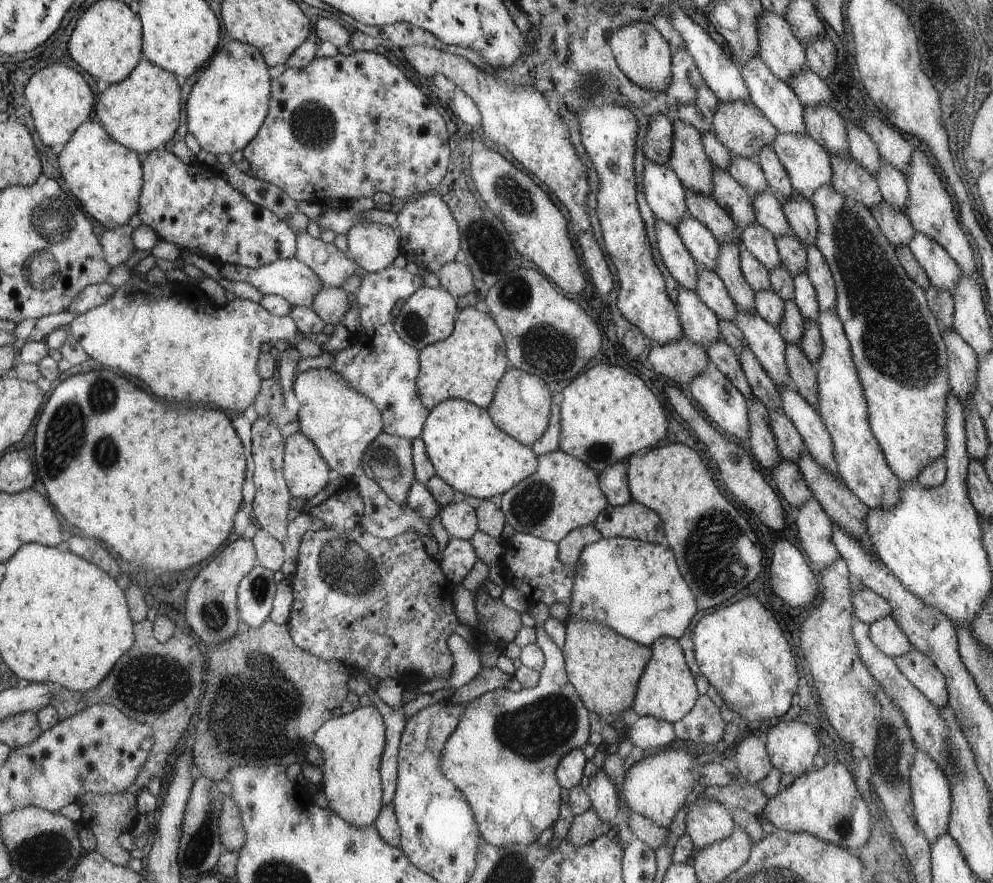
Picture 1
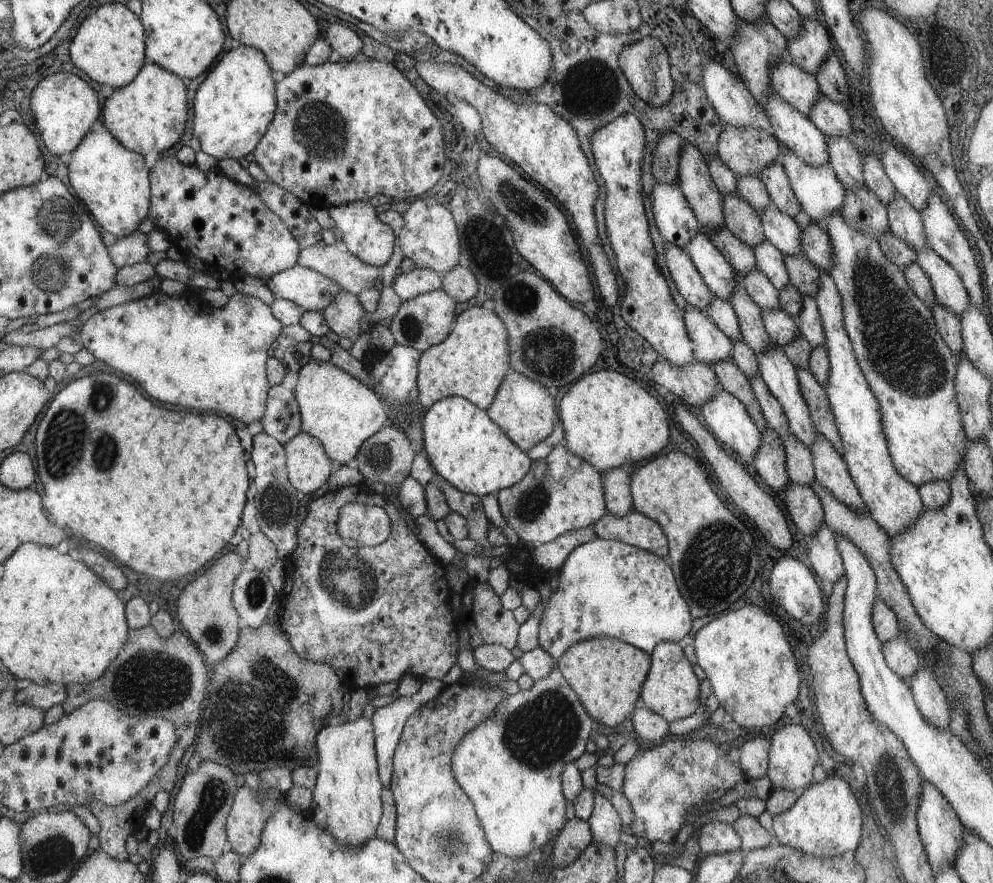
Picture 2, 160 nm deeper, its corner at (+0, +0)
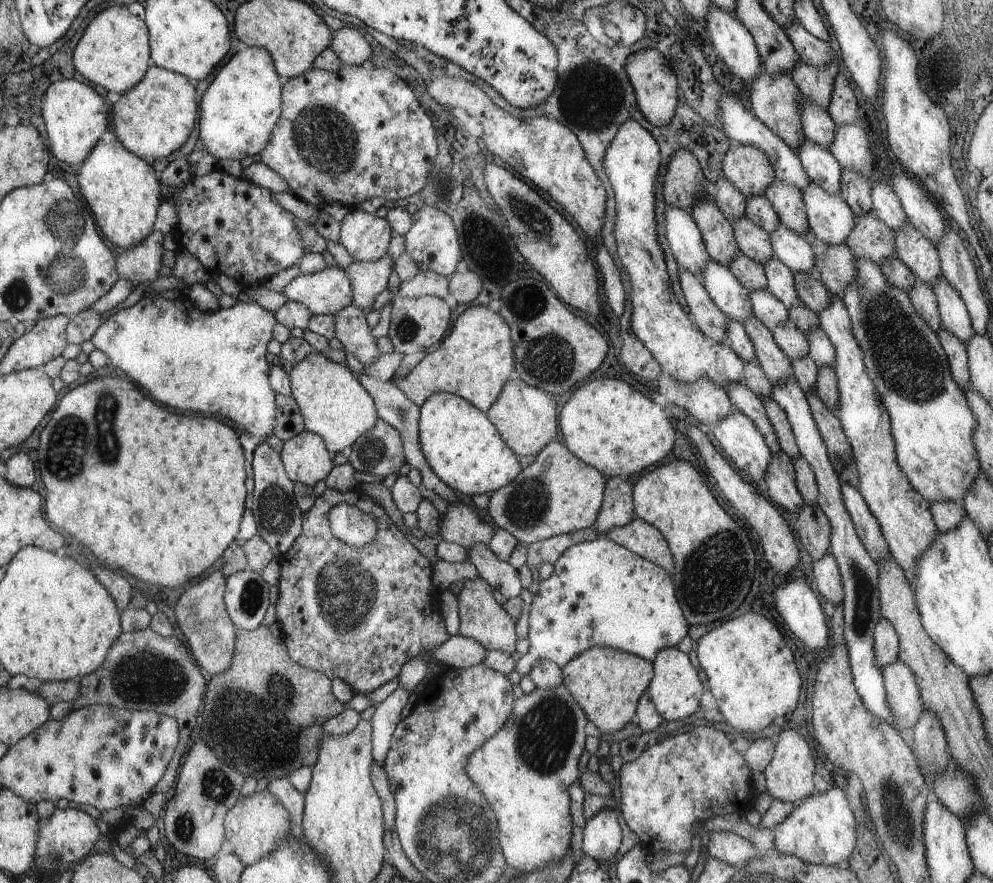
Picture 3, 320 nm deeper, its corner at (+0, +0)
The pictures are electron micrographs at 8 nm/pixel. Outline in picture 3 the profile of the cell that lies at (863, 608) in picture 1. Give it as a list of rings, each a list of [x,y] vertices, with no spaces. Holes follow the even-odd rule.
[[[882,616],[875,626],[873,641],[876,667],[883,669],[898,661],[898,635],[892,624]]]

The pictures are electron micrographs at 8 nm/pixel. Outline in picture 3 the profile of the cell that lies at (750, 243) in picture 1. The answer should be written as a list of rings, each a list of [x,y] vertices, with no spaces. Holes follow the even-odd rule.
[[[776,257],[766,261],[763,269],[767,276],[767,291],[781,300],[788,309],[796,304],[799,296],[795,289],[794,273]]]

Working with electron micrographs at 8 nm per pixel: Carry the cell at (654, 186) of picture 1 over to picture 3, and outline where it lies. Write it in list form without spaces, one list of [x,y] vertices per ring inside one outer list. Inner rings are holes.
[[[665,206],[665,236],[680,269],[699,276],[711,260],[692,214]]]

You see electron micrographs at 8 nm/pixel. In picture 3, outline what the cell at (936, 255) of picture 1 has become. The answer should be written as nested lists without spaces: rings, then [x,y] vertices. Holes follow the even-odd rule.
[[[943,275],[933,284],[933,291],[937,296],[941,328],[946,329],[967,346],[975,332],[964,301]]]

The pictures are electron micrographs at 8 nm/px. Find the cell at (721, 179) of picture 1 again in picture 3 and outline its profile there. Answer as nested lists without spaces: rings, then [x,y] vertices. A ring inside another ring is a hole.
[[[746,216],[732,223],[732,226],[735,240],[743,255],[762,266],[774,257],[769,232],[760,228]]]

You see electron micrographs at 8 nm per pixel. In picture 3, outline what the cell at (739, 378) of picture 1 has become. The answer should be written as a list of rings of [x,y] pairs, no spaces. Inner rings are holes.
[[[744,382],[728,385],[726,392],[735,408],[754,422],[773,454],[778,453],[781,448],[761,398]]]

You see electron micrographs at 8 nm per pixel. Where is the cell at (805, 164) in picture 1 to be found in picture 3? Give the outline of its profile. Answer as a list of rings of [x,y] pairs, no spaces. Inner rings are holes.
[[[810,180],[802,194],[811,238],[818,238],[827,246],[844,243],[854,228],[855,214],[840,194],[828,194]]]

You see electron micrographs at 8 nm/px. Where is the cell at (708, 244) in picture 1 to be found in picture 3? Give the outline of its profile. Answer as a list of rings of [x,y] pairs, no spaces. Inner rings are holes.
[[[710,260],[700,277],[714,304],[729,319],[744,324],[753,316],[750,292],[740,284],[727,266]]]

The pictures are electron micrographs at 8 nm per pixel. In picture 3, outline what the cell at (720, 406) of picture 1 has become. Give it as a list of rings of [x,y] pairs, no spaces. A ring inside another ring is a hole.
[[[735,408],[732,414],[712,426],[714,430],[710,435],[716,438],[716,444],[722,448],[724,456],[734,464],[734,468],[752,482],[764,480],[773,452],[768,448],[763,434],[758,430],[754,422]]]

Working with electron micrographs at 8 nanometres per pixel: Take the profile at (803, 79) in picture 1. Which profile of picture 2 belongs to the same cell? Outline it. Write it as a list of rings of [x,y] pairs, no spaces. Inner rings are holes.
[[[820,94],[820,98],[816,98],[816,104],[810,106],[808,118],[824,137],[852,134],[852,118],[846,108],[838,102],[828,100],[824,94]]]

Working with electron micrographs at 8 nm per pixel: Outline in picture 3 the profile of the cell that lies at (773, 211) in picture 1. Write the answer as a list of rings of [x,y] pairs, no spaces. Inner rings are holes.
[[[786,225],[769,234],[774,257],[785,264],[793,273],[810,274],[816,256],[812,252],[811,238],[797,235]]]

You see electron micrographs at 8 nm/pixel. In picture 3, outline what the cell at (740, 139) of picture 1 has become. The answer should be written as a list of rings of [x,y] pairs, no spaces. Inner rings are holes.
[[[737,144],[723,156],[722,162],[723,178],[729,180],[747,199],[763,195],[775,181],[773,166],[762,149]]]

